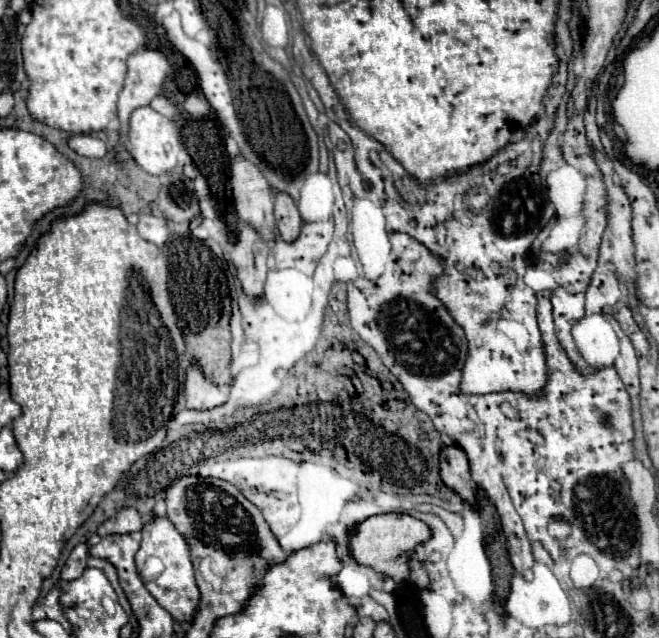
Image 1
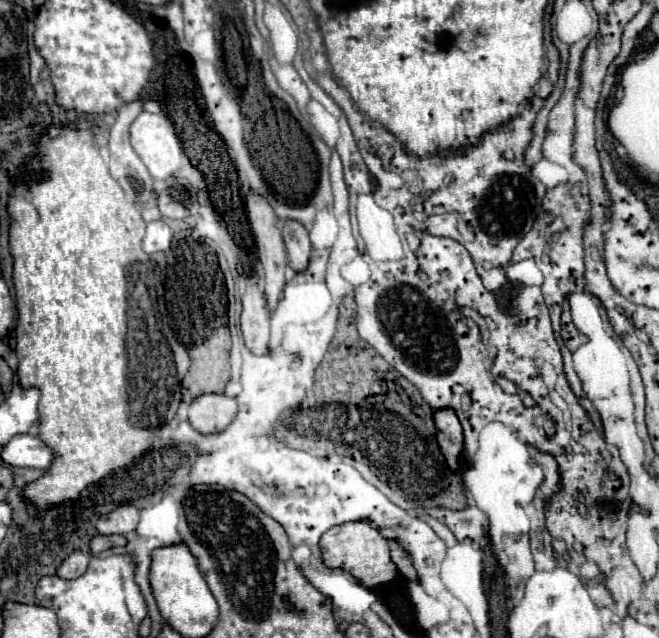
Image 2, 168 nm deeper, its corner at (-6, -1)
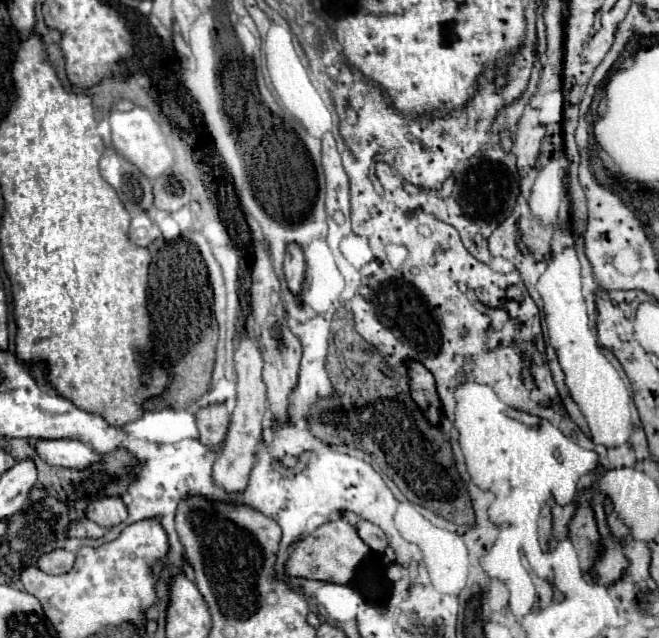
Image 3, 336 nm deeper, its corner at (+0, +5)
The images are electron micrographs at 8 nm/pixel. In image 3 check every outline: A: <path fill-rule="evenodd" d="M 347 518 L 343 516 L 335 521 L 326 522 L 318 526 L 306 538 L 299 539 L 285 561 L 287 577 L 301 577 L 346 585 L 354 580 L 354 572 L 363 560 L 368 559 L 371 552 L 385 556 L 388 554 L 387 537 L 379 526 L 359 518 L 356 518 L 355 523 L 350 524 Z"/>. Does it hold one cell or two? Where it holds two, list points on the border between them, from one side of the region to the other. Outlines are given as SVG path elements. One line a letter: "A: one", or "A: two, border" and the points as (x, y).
A: two, border (355, 522), (359, 537), (372, 551)

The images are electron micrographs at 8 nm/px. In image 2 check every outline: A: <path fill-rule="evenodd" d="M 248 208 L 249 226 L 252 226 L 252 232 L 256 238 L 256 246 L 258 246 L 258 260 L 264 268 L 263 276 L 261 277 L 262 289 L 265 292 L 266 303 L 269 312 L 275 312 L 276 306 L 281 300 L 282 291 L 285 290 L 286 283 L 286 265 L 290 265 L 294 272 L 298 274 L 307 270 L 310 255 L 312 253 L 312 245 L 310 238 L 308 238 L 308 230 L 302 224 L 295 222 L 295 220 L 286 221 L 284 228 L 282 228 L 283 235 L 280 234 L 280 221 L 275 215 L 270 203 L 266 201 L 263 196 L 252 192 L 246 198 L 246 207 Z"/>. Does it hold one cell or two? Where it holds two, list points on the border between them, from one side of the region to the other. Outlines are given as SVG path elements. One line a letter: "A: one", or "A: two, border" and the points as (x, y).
A: two, border (283, 235), (282, 241), (285, 247), (287, 264)

